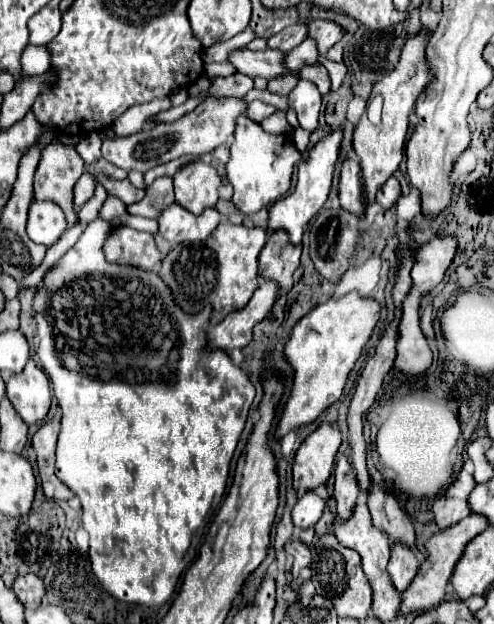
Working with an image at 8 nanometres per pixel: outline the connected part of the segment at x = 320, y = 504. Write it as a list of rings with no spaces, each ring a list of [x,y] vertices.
[[[314,491],[304,493],[298,499],[298,503],[294,505],[294,509],[292,509],[292,521],[294,521],[294,525],[302,527],[302,529],[316,525],[318,519],[322,517],[324,507],[326,507],[326,501],[320,495],[316,495]]]

